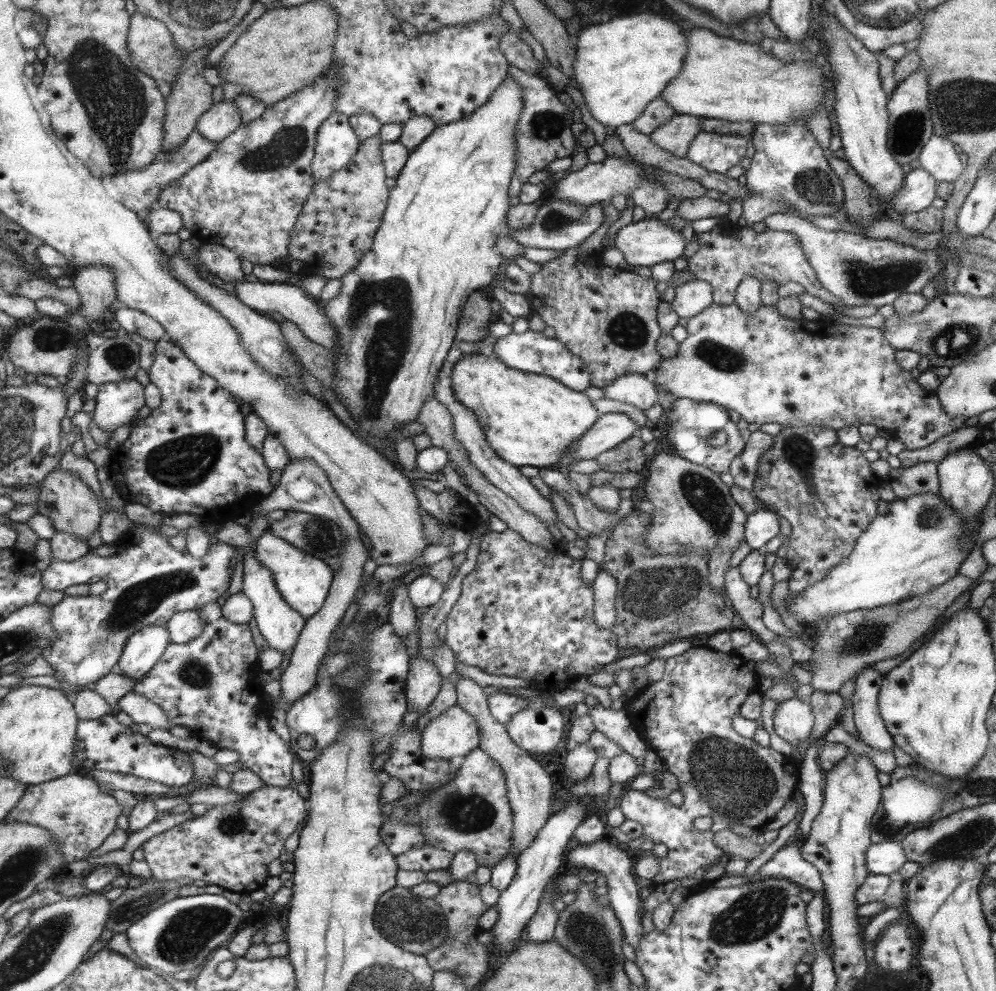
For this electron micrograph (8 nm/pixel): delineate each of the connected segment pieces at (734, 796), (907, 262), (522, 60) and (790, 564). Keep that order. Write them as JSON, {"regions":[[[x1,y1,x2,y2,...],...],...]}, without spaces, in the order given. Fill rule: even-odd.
{"regions":[[[691,646,681,655,667,659,661,679,645,685,645,688,639,690,639,695,627,700,623,707,641,740,655,752,667,771,676,777,678,790,683,796,683,802,678,807,664,798,649,797,645,792,631,789,624,796,617,797,625,819,637,822,642,827,640,836,645,843,653,841,653,844,664,844,667,847,665,857,655,856,659,863,659,872,650,880,650,896,640,904,643,934,653,931,652,911,658,904,667,901,676,888,685,887,689,891,696,891,724,876,729,856,713,844,715,832,729,829,729,825,737,823,753,830,762,828,775,819,776,813,787,800,793,799,793,790,798,782,799,766,796,762,790,756,783,756,771,748,757,745,752,738,739,736,731,726,731,717,739,715,741,705,747,700,749,693,761,694,757,690,757,678,749,672,745,662,737,658,734,650,724,653,715,652,706,646],[705,816,713,820,710,831,695,830,693,820]],[[771,213,765,216,765,226,769,230,788,231,789,234,795,234,800,239,801,247,804,248,805,255,808,256,808,262,811,263,812,270,816,271,816,278,821,287,828,290,835,299,839,300,845,307,891,305,898,297,903,294,918,294,927,284,930,278,935,277,940,264,937,260,949,260,953,251,941,249,941,255,937,255,935,250,918,251,911,245,885,239,873,239,863,235,847,231,826,231,811,225,803,217,798,215,787,215,787,213]],[[507,32,505,36,501,37,500,50,511,66,524,71,526,74,539,74,541,65,531,55,531,47,521,41,515,33]],[[782,426,777,435,772,436,773,445,769,449,765,450,763,454,759,455,759,462,756,468,756,475,751,480,751,495,753,498,759,499,765,508,769,511,783,516,790,524,790,535,785,543,787,556,786,566,790,569,790,575,787,579,787,595,795,597,797,593,801,593,805,587,821,581,821,578,825,577,829,573,829,569,837,564,841,564,841,561,847,559,849,554,852,553,857,542,857,537,861,536,861,533,865,532,868,528,871,520,875,518,877,514,877,500,879,500,879,494,877,494,877,486,879,486,879,480,873,476,871,468,869,468,869,462,865,458,861,458,861,454,857,452,855,447,848,447,847,445,841,445,837,438,836,430,821,428,818,426,802,426,802,427,786,427]]]}

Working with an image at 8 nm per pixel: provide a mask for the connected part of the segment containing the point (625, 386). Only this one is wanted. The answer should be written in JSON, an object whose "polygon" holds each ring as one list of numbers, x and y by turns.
{"polygon":[[627,373,602,388,605,398,629,404,643,412,658,402,658,389,650,376]]}

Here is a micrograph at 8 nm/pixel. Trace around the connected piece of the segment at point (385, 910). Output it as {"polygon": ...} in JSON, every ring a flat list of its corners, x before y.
{"polygon":[[395,886,385,892,376,902,373,915,373,926,389,942,396,944,401,950,413,954,424,955,441,945,448,936,447,919,440,904,431,898,420,898,411,890]]}

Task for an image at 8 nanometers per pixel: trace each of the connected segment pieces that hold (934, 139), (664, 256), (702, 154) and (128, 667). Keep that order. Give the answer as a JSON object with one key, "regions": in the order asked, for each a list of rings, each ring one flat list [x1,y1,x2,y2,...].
{"regions":[[[931,135,917,157,919,166,939,182,953,182,961,176,964,166,947,138]],[[654,217,641,218,639,221,634,220,621,227,613,239,613,244,621,252,627,265,634,267,645,266,649,268,653,264,665,262,665,260,667,262,673,262,675,258,681,257,686,245,681,230,677,231]],[[699,131,687,149,686,158,705,170,725,175,727,168,744,157,747,143,748,140,737,135]],[[165,625,144,626,133,633,123,646,117,671,127,678,140,680,155,665,155,661,161,657,170,642]]]}

